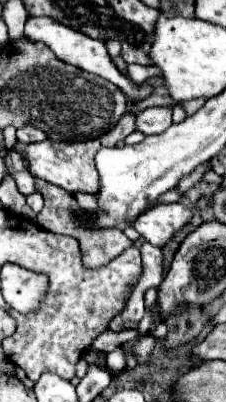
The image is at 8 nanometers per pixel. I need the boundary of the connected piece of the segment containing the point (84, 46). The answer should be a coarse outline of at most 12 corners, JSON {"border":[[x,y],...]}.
{"border":[[47,17],[29,19],[25,37],[45,43],[61,61],[145,99],[149,85],[131,85],[105,43]]}

